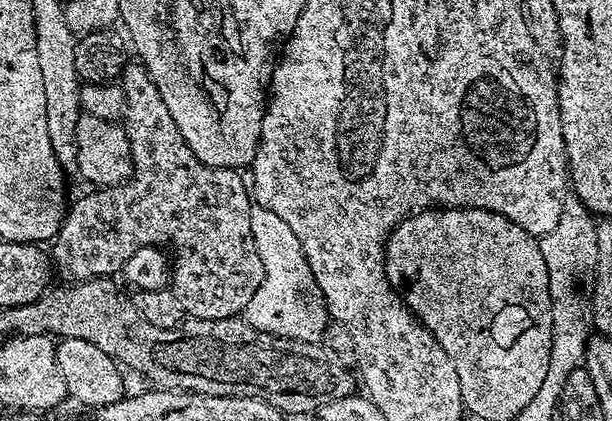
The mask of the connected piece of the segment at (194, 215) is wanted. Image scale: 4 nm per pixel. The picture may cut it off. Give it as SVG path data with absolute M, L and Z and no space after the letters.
M128 61L124 64L124 73L118 80L118 86L124 91L124 114L122 116L122 126L128 134L130 141L130 153L132 154L132 178L123 184L119 189L92 189L89 195L84 195L76 204L71 204L70 210L65 214L59 231L54 236L54 242L51 244L51 258L54 260L55 270L60 270L60 275L64 281L71 281L73 284L86 283L90 279L107 280L108 275L123 272L126 261L138 253L138 249L147 247L158 247L167 249L170 252L170 290L172 296L178 301L181 312L185 316L194 319L235 319L243 316L245 309L250 305L250 299L264 280L264 270L262 269L262 257L258 257L258 249L252 240L250 233L250 209L254 205L254 200L250 194L249 184L246 182L239 170L231 167L207 167L202 161L196 159L196 155L186 145L178 125L174 125L174 117L170 117L170 109L166 109L166 101L162 101L162 95L158 93L158 85L150 77L150 73L139 61Z

